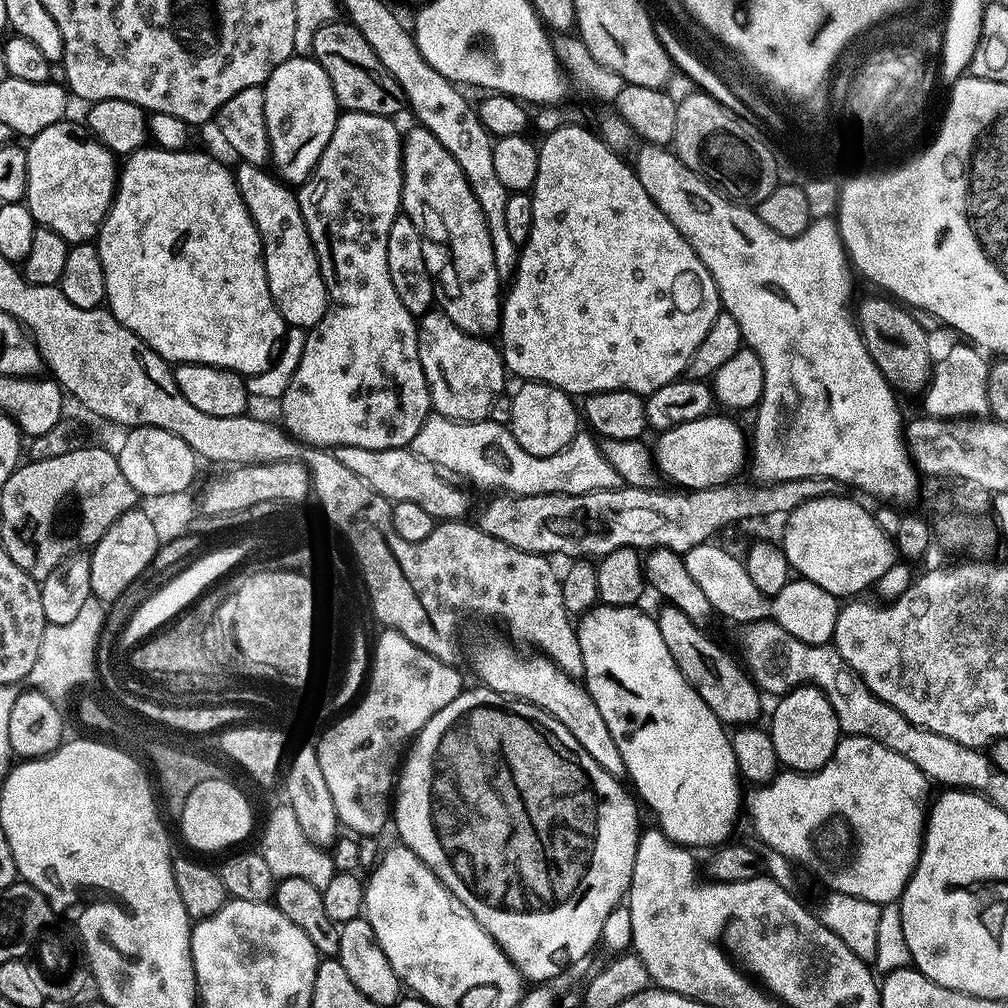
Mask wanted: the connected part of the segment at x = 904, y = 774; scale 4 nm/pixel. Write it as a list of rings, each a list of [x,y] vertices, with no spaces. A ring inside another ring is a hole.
[[[845,735],[840,743],[836,745],[832,759],[826,762],[817,772],[793,772],[791,770],[781,770],[776,773],[775,778],[769,784],[762,784],[753,787],[752,793],[746,796],[746,816],[752,819],[752,828],[756,831],[756,840],[761,844],[772,847],[774,850],[784,855],[786,859],[795,862],[801,868],[809,868],[818,879],[833,892],[853,895],[854,898],[865,899],[866,902],[872,902],[881,906],[899,901],[904,893],[904,888],[908,885],[912,872],[916,869],[916,863],[920,857],[920,849],[924,842],[924,833],[926,831],[926,817],[930,807],[930,795],[928,796],[928,787],[930,781],[910,758],[902,758],[894,750],[882,746],[882,742],[874,742],[874,738],[865,736]]]

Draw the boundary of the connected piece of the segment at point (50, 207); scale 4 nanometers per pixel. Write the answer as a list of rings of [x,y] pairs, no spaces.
[[[65,118],[46,126],[38,135],[27,141],[28,150],[28,195],[26,203],[30,214],[42,228],[54,230],[69,245],[92,242],[100,235],[100,227],[108,213],[112,199],[116,196],[118,160],[107,146],[95,140],[83,123],[71,124]]]

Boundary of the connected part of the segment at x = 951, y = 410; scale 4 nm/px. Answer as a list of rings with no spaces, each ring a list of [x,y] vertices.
[[[959,342],[944,357],[937,359],[932,366],[932,377],[922,393],[923,411],[939,420],[962,420],[965,418],[984,418],[989,415],[988,385],[989,361],[984,361],[985,353],[968,342]]]

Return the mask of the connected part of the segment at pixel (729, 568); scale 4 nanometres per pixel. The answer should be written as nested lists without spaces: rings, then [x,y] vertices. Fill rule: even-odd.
[[[716,542],[699,544],[684,554],[684,561],[691,578],[705,591],[706,598],[710,599],[715,613],[721,613],[724,617],[740,623],[740,626],[771,619],[807,644],[828,644],[831,641],[840,602],[817,583],[794,578],[777,595],[765,596],[754,585],[743,559],[738,556],[736,558],[730,551],[716,545]]]

